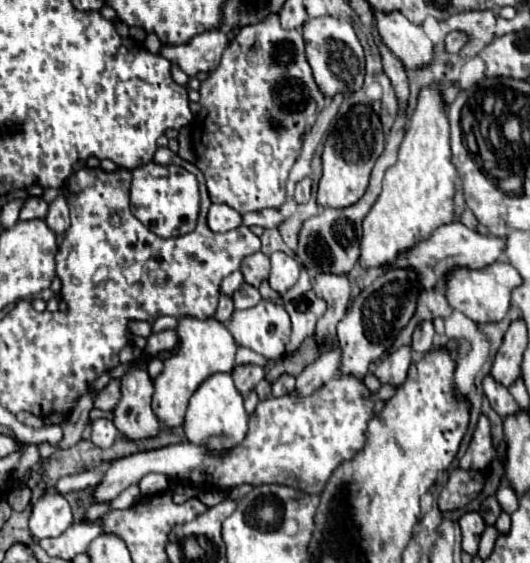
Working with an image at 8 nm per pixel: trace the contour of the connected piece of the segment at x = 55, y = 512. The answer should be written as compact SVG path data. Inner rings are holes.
M48 493L36 501L30 515L30 533L36 539L58 537L72 525L72 511L60 493Z

